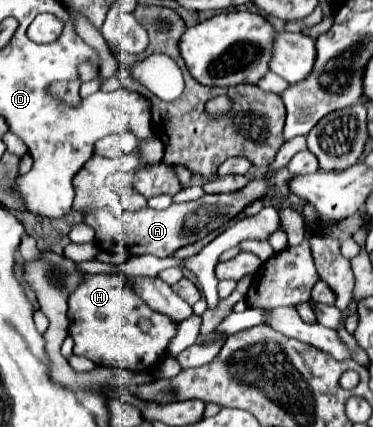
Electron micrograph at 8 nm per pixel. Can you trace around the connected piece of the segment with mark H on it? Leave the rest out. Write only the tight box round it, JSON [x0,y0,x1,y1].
[69,274,177,370]

